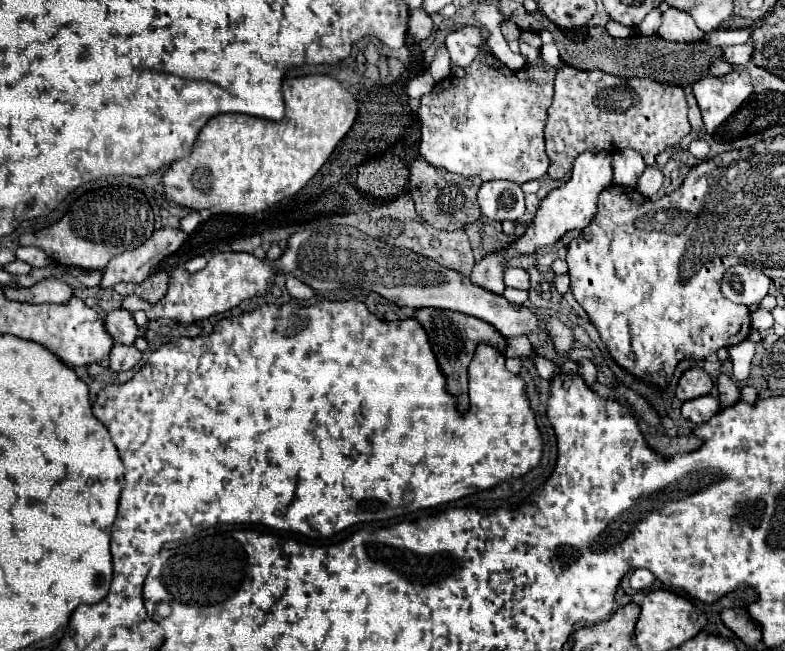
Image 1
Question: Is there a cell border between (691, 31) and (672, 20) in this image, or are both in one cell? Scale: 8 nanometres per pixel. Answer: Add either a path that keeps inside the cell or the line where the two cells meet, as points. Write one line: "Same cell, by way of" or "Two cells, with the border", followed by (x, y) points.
Same cell, by way of (679, 31)

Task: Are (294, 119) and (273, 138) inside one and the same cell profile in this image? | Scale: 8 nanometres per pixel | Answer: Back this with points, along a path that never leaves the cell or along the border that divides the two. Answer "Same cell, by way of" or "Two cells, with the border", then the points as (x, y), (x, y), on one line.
Same cell, by way of (280, 131)

